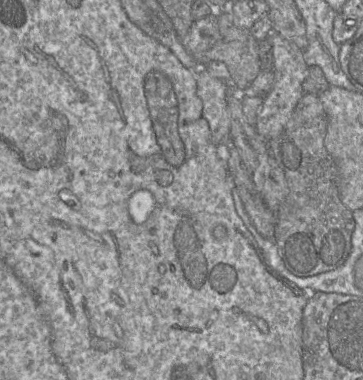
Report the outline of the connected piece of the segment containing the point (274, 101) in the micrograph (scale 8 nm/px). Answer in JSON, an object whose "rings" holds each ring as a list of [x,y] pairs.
{"rings":[[[273,32],[267,39],[270,39],[273,46],[275,80],[271,91],[264,98],[263,105],[258,113],[255,129],[265,140],[271,140],[283,131],[297,103],[302,98],[304,94],[302,84],[307,76],[309,66],[303,57],[303,50],[295,43],[276,32]]]}

